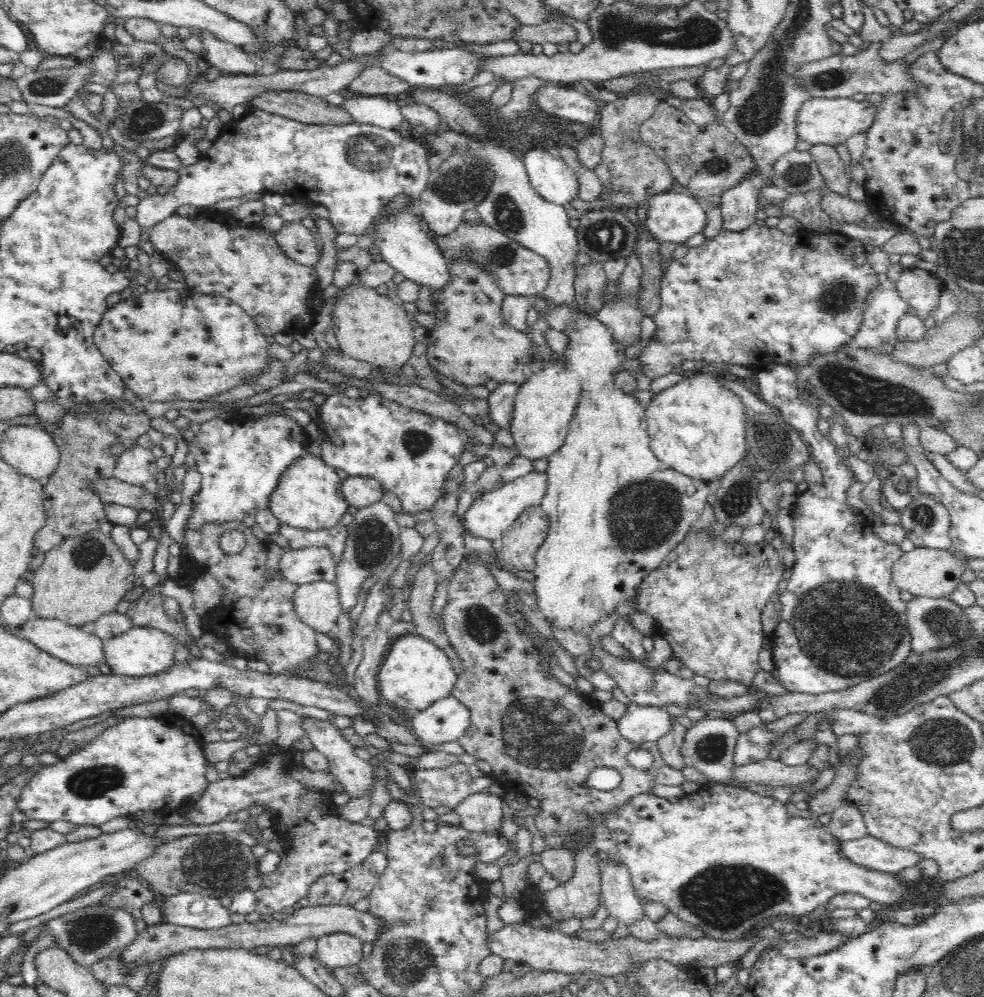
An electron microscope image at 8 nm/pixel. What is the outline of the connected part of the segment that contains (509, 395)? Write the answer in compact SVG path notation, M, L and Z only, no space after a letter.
M500 384L488 398L487 415L498 430L510 432L516 396L520 386L517 384Z

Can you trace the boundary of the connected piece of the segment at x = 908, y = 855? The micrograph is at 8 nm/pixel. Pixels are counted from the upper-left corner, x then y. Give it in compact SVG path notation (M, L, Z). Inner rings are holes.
M872 835L848 842L842 841L842 849L850 859L860 865L886 872L900 872L906 868L920 866L924 862L924 855Z

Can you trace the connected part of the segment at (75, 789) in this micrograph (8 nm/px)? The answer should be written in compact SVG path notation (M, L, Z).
M177 715L154 718L125 718L116 726L104 730L88 746L72 753L53 766L47 766L24 786L19 808L13 821L62 821L76 825L100 827L114 818L150 812L162 818L180 812L190 802L190 796L203 793L208 786L205 779L207 759L202 753L199 732L190 721Z

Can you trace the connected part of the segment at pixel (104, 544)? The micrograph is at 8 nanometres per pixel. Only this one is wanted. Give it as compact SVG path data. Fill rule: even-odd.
M98 529L65 538L48 554L32 578L33 615L56 619L72 626L90 627L104 614L115 612L128 590L133 589L133 567L122 556L110 534Z

